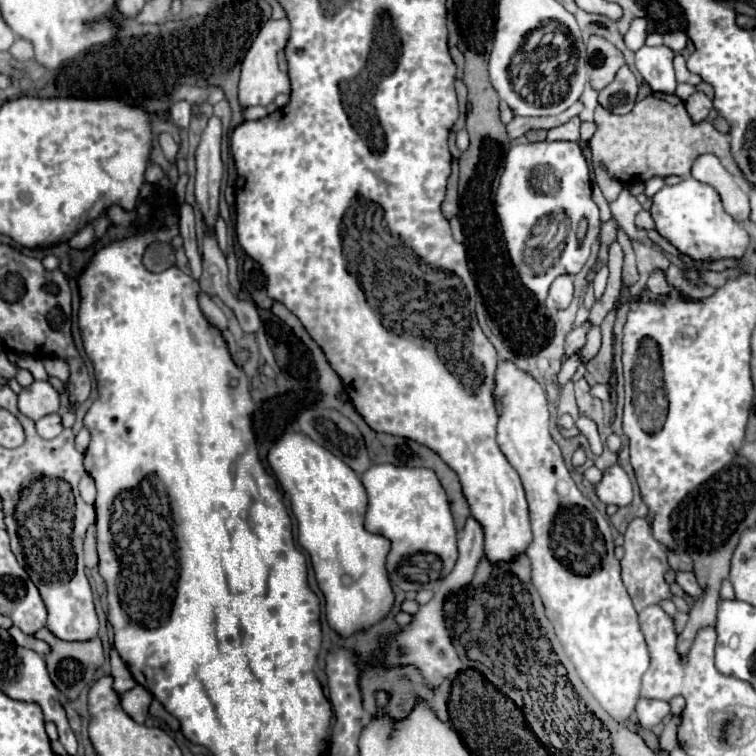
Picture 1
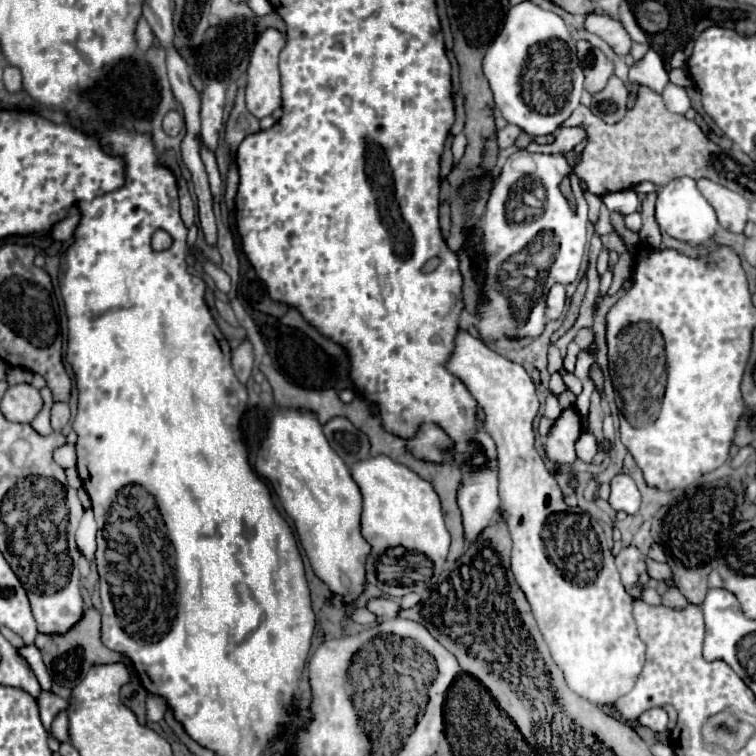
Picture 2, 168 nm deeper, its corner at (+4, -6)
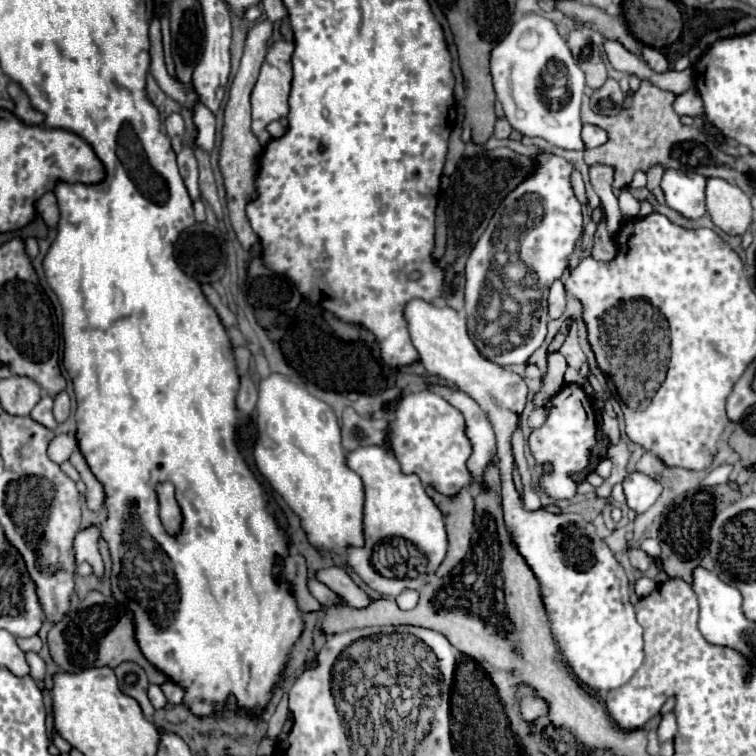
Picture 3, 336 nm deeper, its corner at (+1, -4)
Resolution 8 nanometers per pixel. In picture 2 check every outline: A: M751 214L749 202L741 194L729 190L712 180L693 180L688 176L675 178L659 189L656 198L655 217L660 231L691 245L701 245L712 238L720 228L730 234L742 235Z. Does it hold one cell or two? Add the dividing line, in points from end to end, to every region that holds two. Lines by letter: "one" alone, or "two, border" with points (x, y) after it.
A: two, border (696, 181), (696, 188), (714, 209), (716, 220), (721, 227)

